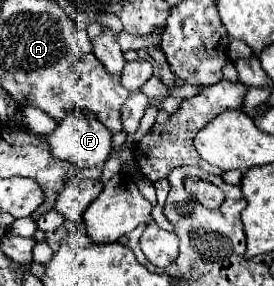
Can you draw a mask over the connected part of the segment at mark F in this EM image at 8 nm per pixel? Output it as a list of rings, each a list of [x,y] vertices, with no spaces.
[[[73,111],[71,115],[67,115],[59,123],[55,133],[51,133],[51,143],[49,145],[51,145],[55,157],[71,161],[77,167],[85,169],[85,167],[99,167],[109,159],[109,155],[113,151],[111,137],[113,137],[113,133],[93,113],[89,113],[89,111]]]

